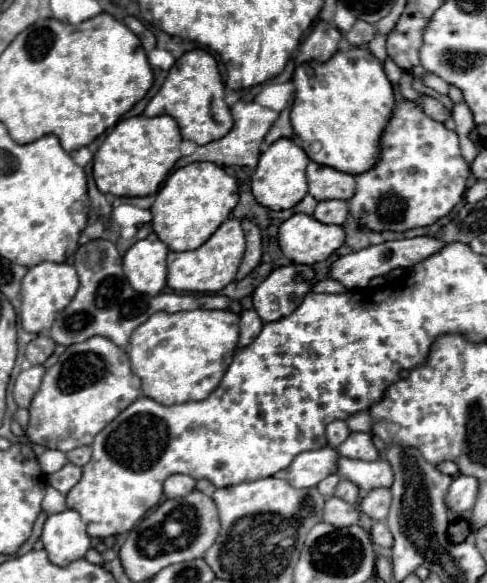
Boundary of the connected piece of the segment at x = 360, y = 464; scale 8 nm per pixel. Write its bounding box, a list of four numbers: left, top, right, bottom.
[336,457,394,491]

